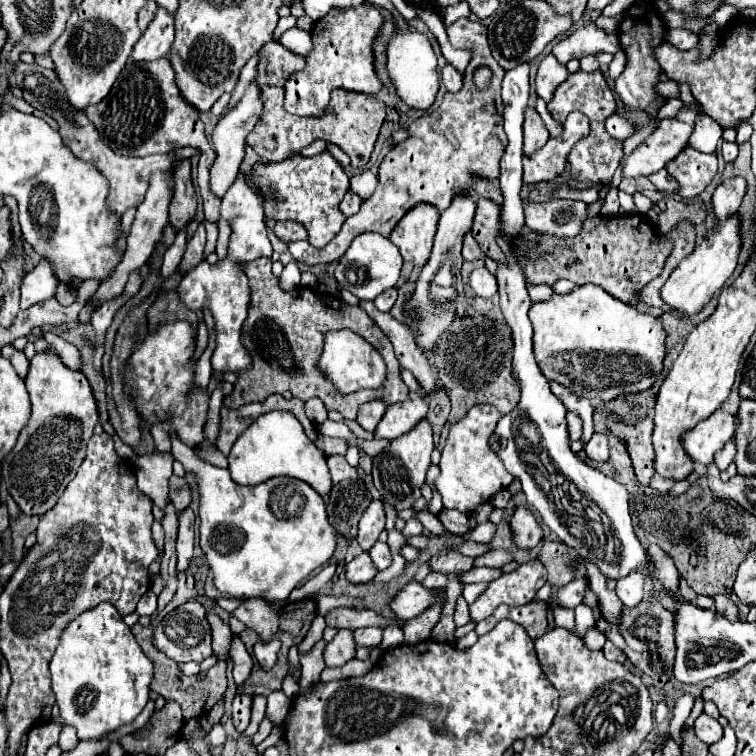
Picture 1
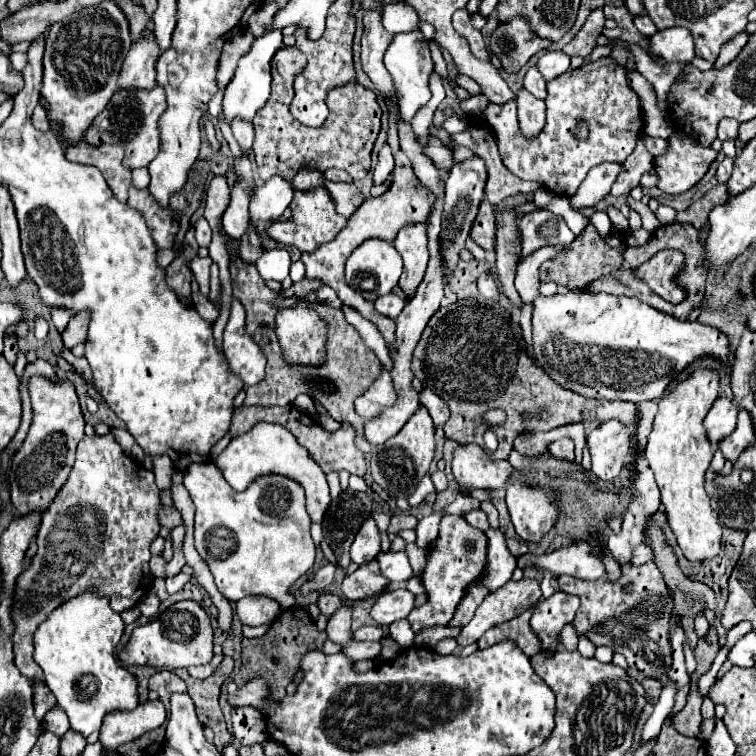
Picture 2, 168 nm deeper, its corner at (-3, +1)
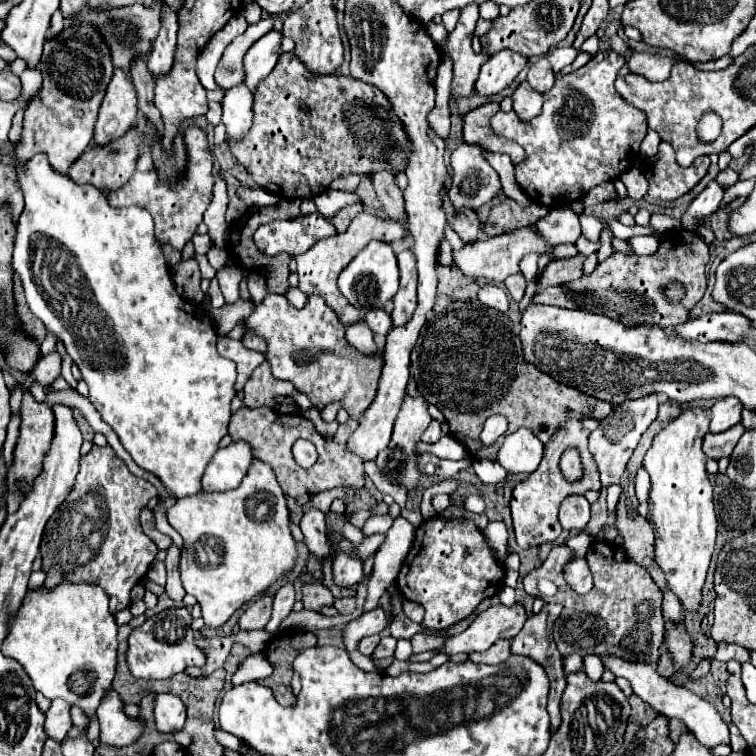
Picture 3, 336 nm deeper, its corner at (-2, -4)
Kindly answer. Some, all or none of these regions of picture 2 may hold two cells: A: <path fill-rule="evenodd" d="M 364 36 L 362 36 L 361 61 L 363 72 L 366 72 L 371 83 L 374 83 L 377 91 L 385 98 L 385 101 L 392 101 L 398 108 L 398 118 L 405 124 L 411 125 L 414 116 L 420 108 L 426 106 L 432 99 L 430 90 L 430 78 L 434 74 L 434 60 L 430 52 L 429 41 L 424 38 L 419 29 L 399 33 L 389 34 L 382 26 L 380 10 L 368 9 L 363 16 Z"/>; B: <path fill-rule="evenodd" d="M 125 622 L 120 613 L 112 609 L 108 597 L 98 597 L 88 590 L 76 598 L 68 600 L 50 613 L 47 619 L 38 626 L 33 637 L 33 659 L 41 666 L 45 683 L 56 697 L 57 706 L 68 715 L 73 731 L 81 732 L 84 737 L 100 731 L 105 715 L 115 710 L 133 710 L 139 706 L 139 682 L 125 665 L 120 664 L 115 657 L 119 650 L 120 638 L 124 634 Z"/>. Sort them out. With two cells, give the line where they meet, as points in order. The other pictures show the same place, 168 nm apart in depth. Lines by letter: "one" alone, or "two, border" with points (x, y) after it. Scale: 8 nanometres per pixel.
A: two, border (393, 35), (385, 49), (382, 61), (383, 66), (391, 77), (397, 96), (396, 103)
B: one

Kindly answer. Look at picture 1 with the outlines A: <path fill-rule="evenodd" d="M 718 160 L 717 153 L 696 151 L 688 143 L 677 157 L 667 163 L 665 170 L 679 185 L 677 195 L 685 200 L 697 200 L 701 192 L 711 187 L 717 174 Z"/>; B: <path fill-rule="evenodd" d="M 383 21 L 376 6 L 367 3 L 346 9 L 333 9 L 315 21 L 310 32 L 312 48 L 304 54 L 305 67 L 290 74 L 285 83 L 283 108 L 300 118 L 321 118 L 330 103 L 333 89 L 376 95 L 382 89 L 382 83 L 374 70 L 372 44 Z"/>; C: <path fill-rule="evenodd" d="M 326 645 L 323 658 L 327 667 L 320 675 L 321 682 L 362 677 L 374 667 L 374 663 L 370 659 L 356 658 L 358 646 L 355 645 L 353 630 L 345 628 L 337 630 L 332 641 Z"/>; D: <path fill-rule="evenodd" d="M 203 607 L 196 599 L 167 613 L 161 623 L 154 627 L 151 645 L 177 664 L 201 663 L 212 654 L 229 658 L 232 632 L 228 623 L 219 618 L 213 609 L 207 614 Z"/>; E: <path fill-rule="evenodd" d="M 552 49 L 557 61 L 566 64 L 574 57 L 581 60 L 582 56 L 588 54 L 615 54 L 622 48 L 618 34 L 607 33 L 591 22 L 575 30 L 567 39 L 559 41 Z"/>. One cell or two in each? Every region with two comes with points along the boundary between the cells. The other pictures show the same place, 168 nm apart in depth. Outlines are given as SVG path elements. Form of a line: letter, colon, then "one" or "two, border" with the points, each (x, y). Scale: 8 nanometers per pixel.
A: one
B: one
C: two, border (355, 658), (351, 658), (340, 666), (327, 667)
D: two, border (206, 613), (205, 616), (211, 632), (211, 650), (214, 653)
E: one

